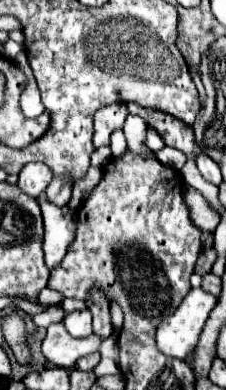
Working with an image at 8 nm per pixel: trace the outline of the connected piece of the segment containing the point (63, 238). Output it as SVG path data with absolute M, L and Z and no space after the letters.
M38 197L42 217L44 217L44 255L48 269L54 269L56 263L64 259L68 245L74 241L76 217L68 207L58 207Z

